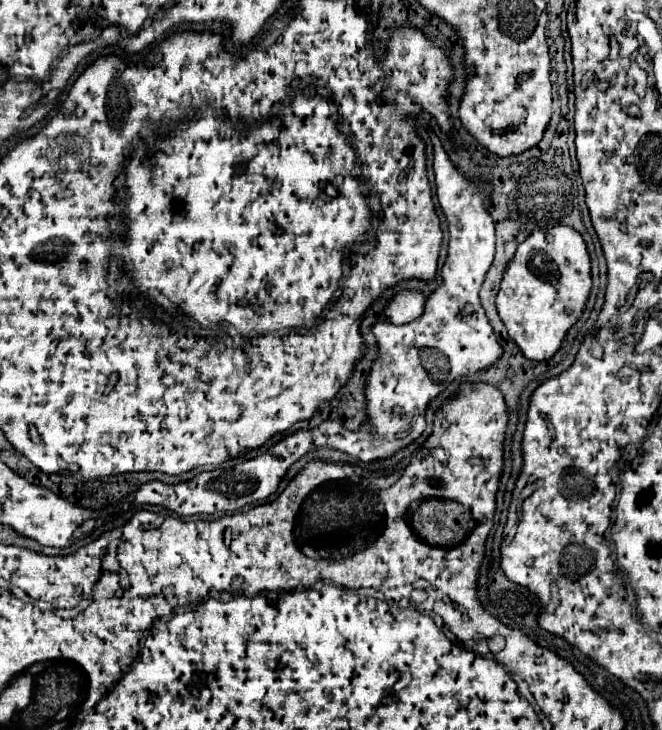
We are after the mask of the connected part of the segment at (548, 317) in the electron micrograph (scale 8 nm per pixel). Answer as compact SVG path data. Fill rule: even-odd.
M570 226L534 230L512 258L498 298L498 314L510 338L530 360L550 360L566 340L568 330L580 320L592 288L590 256L584 238Z

